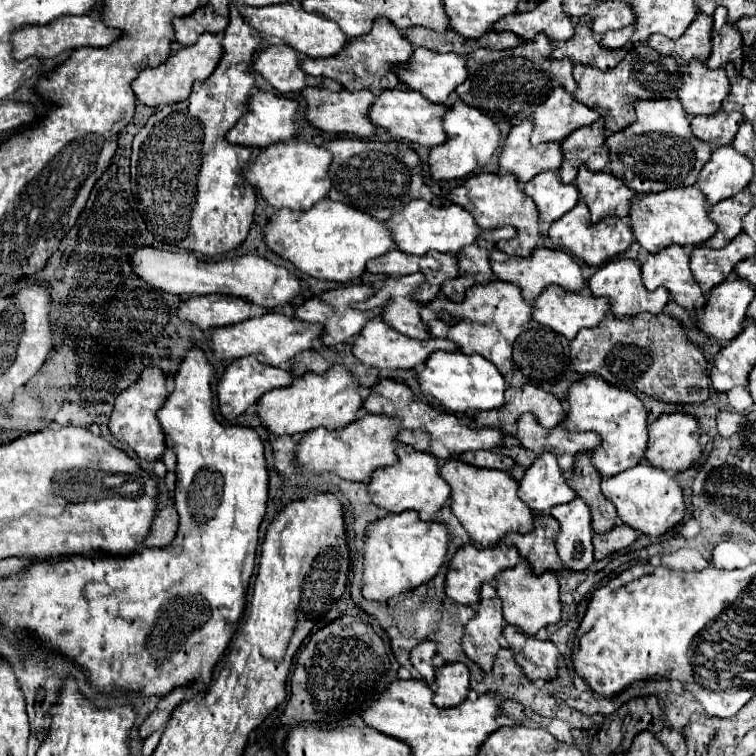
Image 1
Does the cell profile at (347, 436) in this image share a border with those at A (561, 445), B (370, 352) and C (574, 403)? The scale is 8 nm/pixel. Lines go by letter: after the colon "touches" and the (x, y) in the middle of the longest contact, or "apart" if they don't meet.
A: apart
B: apart
C: apart

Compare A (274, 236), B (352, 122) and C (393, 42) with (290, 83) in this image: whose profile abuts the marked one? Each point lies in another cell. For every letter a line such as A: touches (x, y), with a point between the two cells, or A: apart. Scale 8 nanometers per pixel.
A: apart
B: touches (322, 88)
C: touches (318, 75)

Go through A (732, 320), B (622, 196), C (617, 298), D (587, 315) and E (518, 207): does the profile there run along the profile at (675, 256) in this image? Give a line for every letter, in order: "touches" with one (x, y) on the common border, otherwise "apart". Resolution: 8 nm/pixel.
A: touches (703, 306)
B: apart
C: touches (646, 288)
D: apart
E: apart

